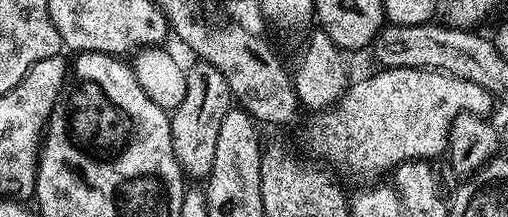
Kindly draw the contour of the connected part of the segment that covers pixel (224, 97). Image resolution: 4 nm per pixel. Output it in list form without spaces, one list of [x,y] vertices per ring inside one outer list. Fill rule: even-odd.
[[[193,61],[193,64],[188,64],[185,80],[187,81],[187,93],[183,93],[183,101],[179,101],[177,108],[171,112],[169,120],[173,148],[181,170],[186,176],[193,181],[204,181],[211,173],[211,161],[215,161],[215,144],[219,142],[219,128],[223,117],[230,109],[231,96],[227,81],[223,81],[223,73],[219,73],[219,69],[215,69],[215,65],[210,63]]]

